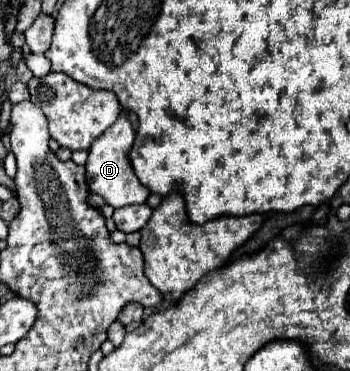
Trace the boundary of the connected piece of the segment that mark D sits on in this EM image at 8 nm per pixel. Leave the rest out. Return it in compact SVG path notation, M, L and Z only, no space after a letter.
M121 110L117 122L111 128L107 128L105 134L101 134L89 148L89 160L85 164L89 190L103 196L107 204L113 208L123 208L129 204L143 204L149 196L149 190L139 182L139 178L135 176L131 168L129 152L133 148L133 140L135 140L135 132L129 122L129 112Z

